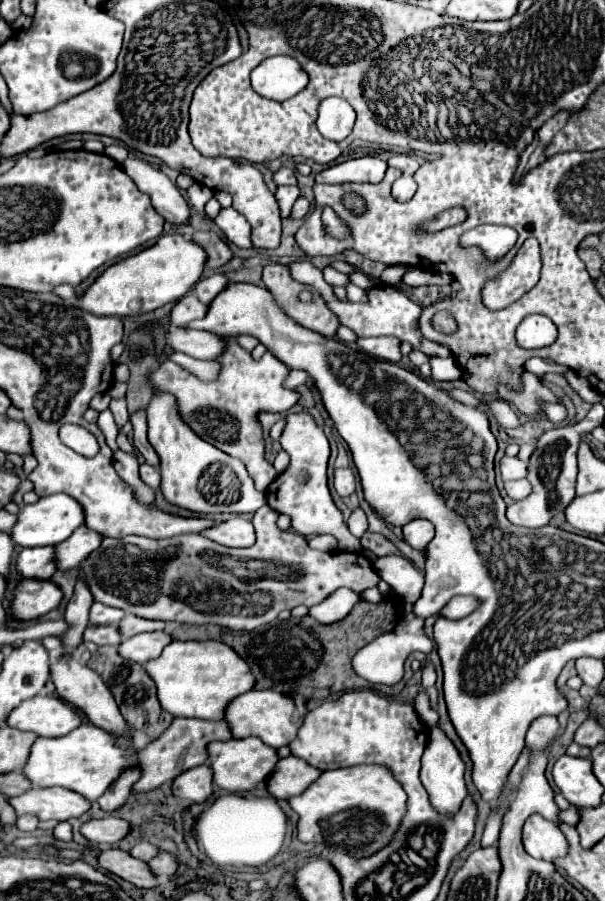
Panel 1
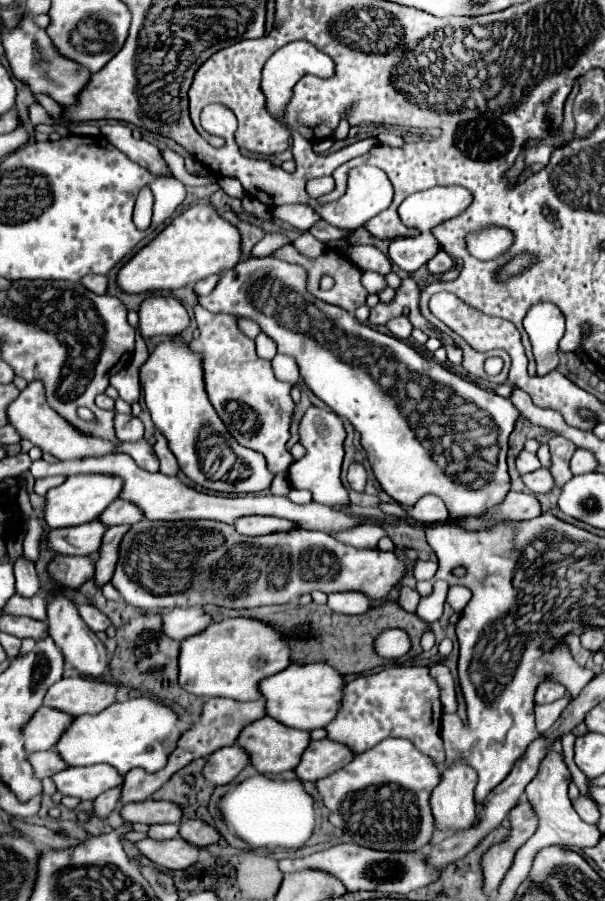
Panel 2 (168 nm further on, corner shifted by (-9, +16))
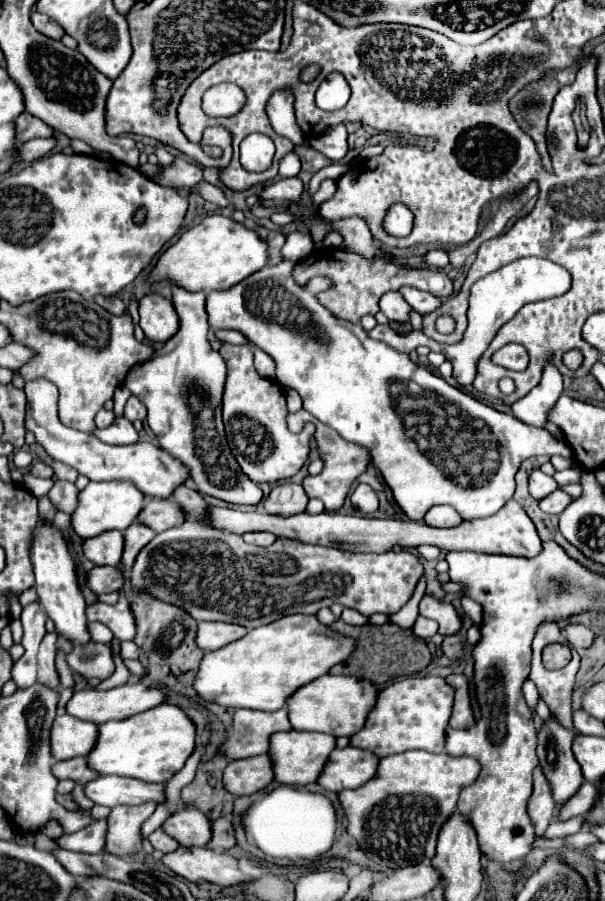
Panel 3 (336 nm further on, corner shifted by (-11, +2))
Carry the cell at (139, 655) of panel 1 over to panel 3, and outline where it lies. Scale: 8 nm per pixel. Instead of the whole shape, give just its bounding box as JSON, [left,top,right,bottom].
[196,622,246,650]

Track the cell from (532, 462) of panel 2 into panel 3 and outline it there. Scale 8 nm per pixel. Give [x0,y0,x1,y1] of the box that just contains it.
[530,470,558,500]

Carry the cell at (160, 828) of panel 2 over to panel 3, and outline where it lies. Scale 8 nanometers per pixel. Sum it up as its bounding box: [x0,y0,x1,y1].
[148,828,180,852]

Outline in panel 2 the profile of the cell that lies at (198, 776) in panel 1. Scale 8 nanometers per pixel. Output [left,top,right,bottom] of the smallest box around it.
[204,744,248,786]

